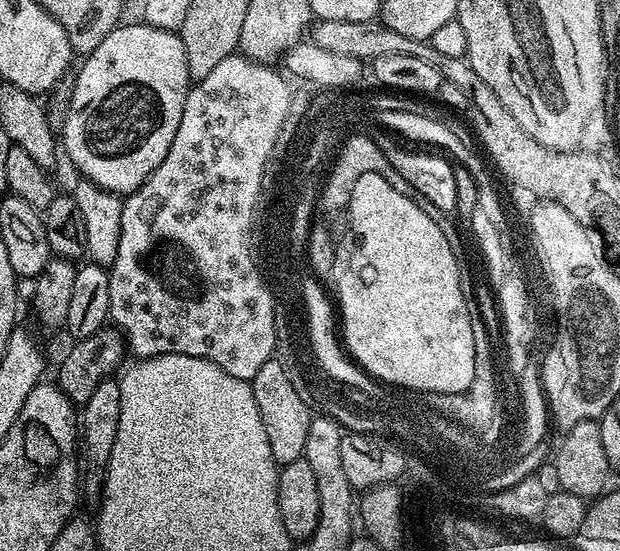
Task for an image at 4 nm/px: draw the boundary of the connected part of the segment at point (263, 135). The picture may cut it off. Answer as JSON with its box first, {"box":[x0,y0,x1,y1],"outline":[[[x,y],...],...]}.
{"box":[109,54,292,381],"outline":[[[236,54],[225,58],[225,62],[221,62],[210,72],[205,74],[205,78],[194,81],[191,87],[187,89],[187,97],[185,98],[185,110],[181,110],[181,126],[177,126],[177,134],[173,134],[173,146],[169,146],[169,154],[165,154],[165,162],[161,162],[161,166],[157,166],[157,170],[153,170],[153,174],[149,174],[149,178],[143,185],[141,185],[136,192],[130,193],[123,200],[123,209],[121,210],[121,242],[117,245],[117,258],[110,266],[111,277],[109,278],[109,320],[114,327],[118,328],[119,333],[123,335],[123,343],[128,353],[132,352],[132,357],[140,360],[148,360],[154,356],[161,354],[189,354],[193,358],[205,358],[209,362],[213,362],[217,366],[221,366],[221,370],[225,370],[225,374],[233,374],[233,378],[241,378],[242,380],[251,381],[257,374],[257,370],[261,370],[261,366],[265,366],[268,360],[268,353],[271,347],[271,308],[270,301],[267,299],[267,292],[263,292],[263,287],[256,280],[255,274],[251,272],[250,264],[247,264],[247,248],[246,248],[246,235],[247,235],[247,218],[248,212],[251,210],[251,203],[255,199],[255,189],[258,187],[259,172],[262,171],[263,158],[267,155],[267,149],[271,146],[272,136],[275,136],[275,130],[279,127],[279,120],[282,120],[283,112],[287,111],[289,98],[292,93],[289,86],[279,80],[279,76],[274,72],[274,67],[268,66],[263,62],[256,62],[247,59],[242,54]]]}

